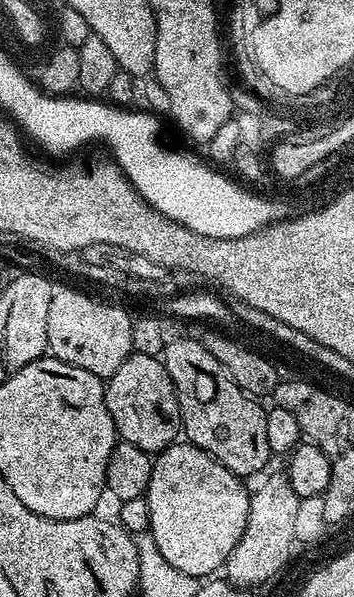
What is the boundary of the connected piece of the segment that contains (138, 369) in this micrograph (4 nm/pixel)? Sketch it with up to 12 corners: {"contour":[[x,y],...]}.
{"contour":[[129,354],[104,399],[119,441],[155,456],[181,437],[160,358]]}

